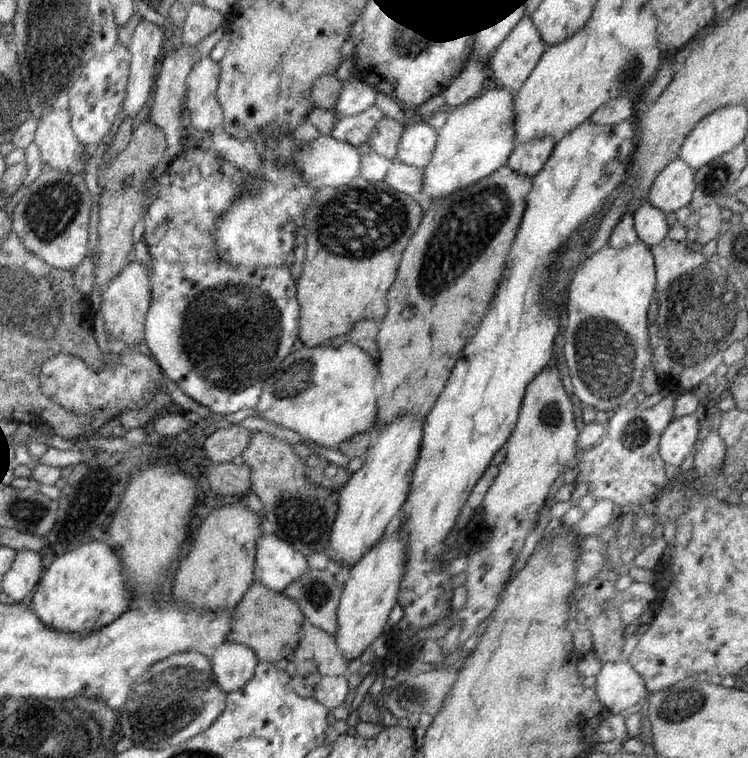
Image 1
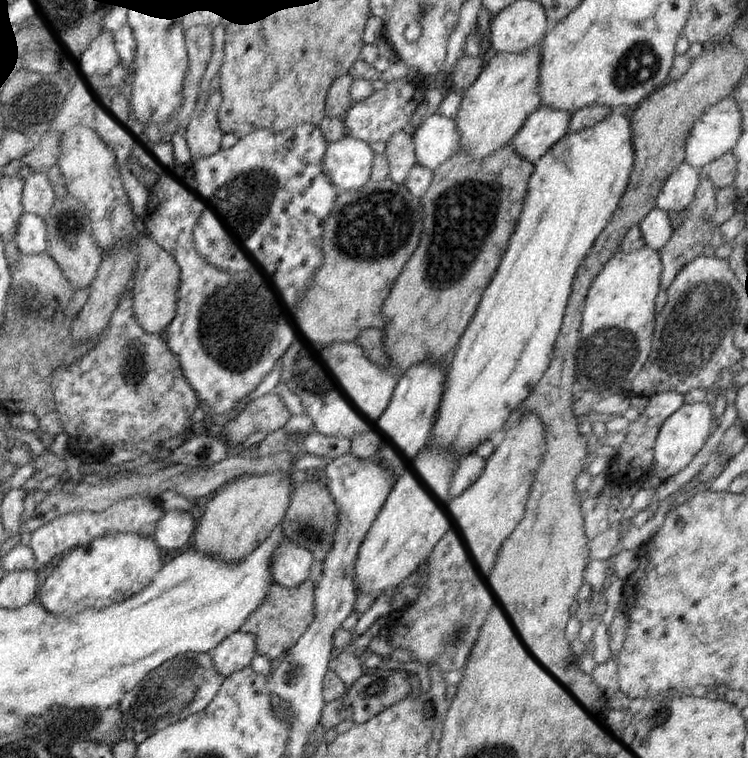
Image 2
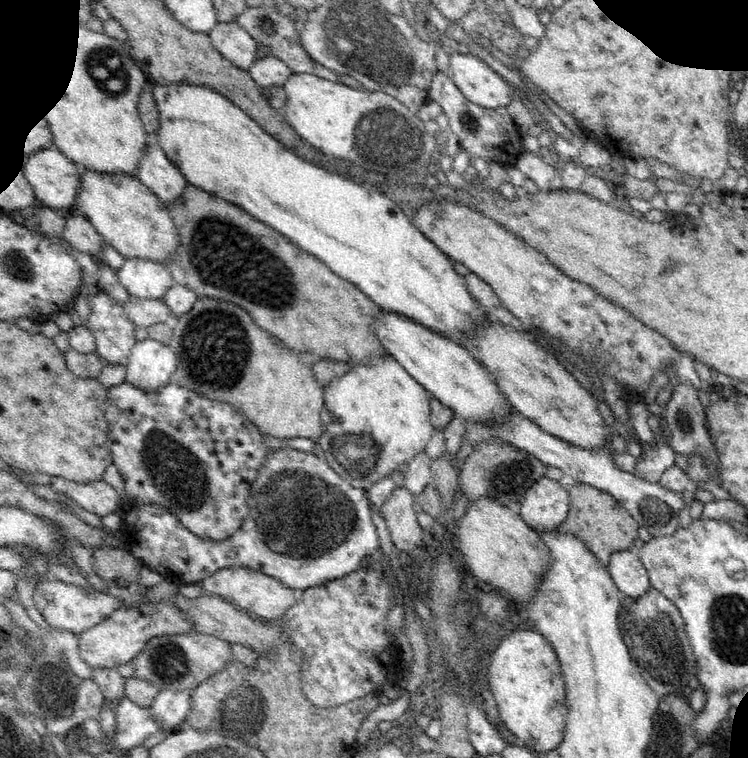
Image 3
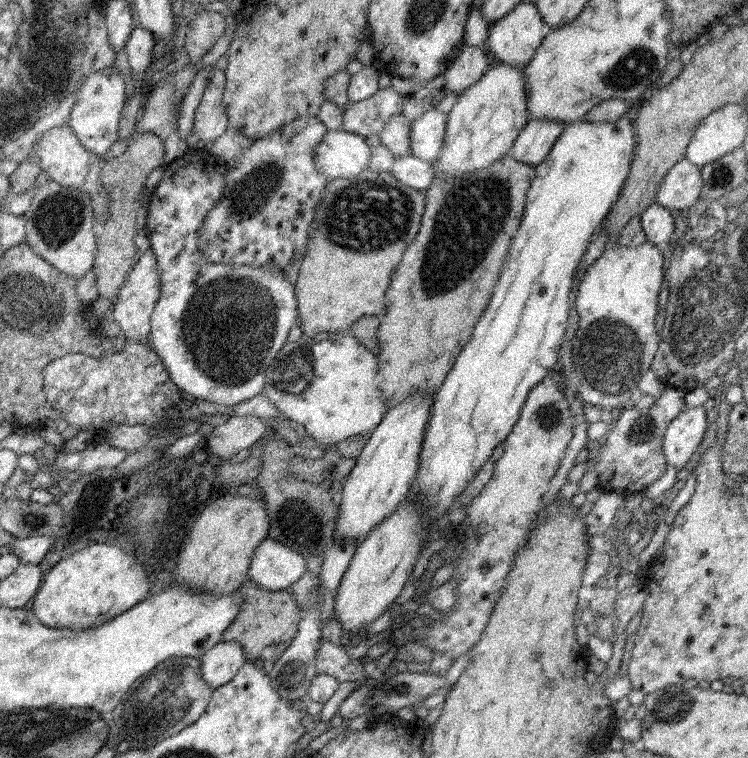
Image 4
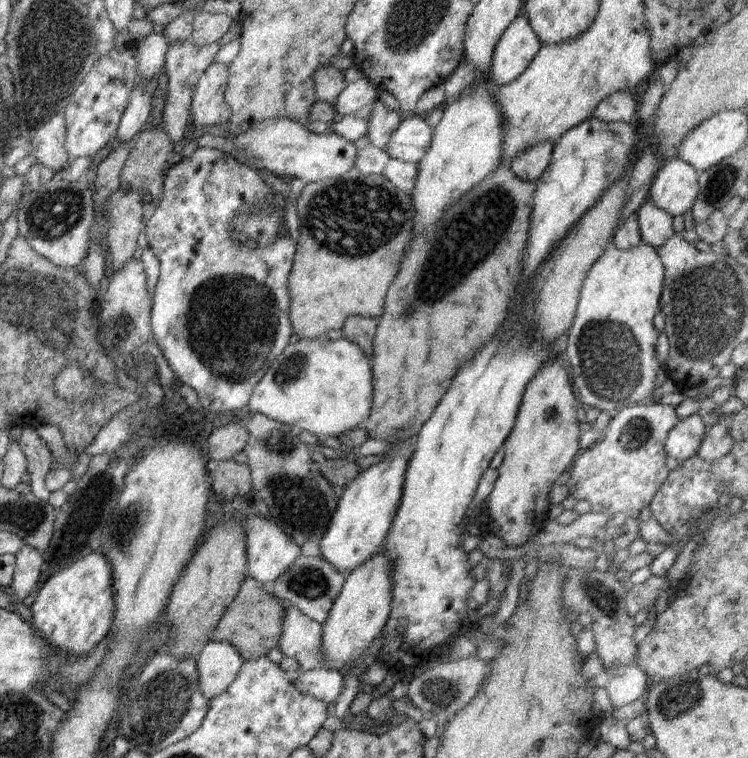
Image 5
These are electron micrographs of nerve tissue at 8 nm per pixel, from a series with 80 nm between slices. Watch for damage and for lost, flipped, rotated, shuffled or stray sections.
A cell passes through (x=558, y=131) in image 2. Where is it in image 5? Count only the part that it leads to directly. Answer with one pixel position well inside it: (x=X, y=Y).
(x=530, y=164)

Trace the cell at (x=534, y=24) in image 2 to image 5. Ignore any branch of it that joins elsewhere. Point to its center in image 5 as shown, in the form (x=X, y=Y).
(x=515, y=52)

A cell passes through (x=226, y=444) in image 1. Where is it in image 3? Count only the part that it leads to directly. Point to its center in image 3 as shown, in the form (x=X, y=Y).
(x=406, y=530)

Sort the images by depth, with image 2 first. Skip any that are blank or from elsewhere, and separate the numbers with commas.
2, 3, 4, 1, 5

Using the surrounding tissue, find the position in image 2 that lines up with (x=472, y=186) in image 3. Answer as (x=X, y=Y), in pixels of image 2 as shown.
(x=571, y=452)

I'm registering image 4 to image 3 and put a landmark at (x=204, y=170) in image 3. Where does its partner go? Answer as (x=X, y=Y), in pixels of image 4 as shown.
(x=552, y=177)

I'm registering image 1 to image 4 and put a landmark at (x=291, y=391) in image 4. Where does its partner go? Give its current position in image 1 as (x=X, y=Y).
(x=291, y=398)

